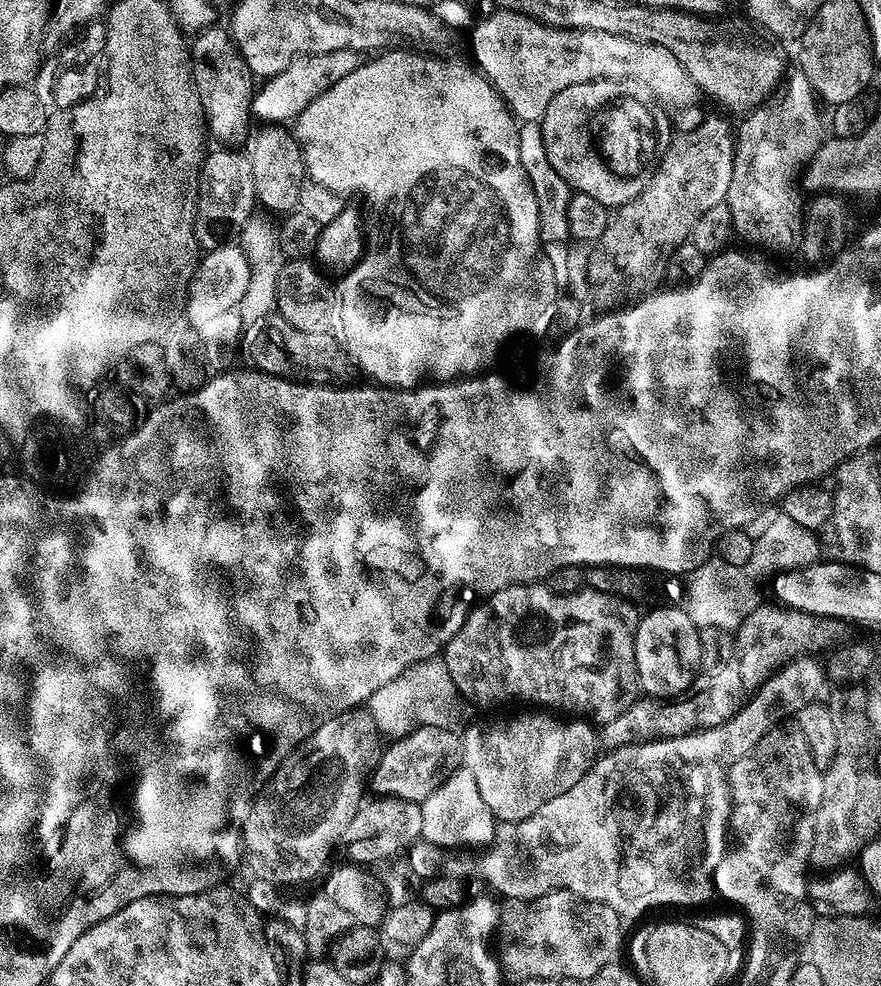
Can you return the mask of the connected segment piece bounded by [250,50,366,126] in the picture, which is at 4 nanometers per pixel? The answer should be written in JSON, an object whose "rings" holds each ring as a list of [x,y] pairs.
{"rings":[[[330,50],[330,54],[300,56],[294,62],[290,62],[286,70],[267,77],[261,83],[264,85],[261,88],[259,85],[253,91],[250,103],[251,115],[254,114],[258,119],[264,120],[260,122],[268,126],[283,125],[283,120],[295,121],[296,117],[302,114],[302,110],[306,110],[306,106],[314,102],[314,98],[326,94],[326,90],[330,90],[334,82],[342,82],[342,78],[354,74],[354,70],[358,70],[358,66],[362,66],[365,59],[365,53],[354,50]]]}

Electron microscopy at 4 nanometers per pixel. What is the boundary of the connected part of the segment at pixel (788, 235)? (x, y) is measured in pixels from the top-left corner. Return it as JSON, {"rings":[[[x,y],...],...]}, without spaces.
{"rings":[[[794,70],[789,80],[783,81],[781,96],[772,94],[758,108],[753,108],[734,132],[736,153],[732,167],[732,181],[726,201],[732,211],[732,227],[752,244],[765,244],[768,248],[788,248],[797,243],[798,225],[802,220],[802,204],[796,201],[796,192],[791,186],[792,178],[801,166],[807,165],[826,139],[826,120],[820,117],[821,105],[816,91],[810,86],[804,72]]]}

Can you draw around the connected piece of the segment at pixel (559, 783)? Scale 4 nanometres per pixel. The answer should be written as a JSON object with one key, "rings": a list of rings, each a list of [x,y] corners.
{"rings":[[[528,710],[525,716],[512,716],[509,720],[492,720],[489,724],[472,724],[464,733],[458,736],[458,756],[462,761],[463,767],[466,769],[467,775],[470,777],[472,786],[478,790],[478,794],[482,798],[482,802],[488,807],[488,811],[492,813],[497,821],[507,822],[509,820],[525,820],[530,818],[530,814],[534,814],[534,810],[538,810],[546,802],[550,802],[550,798],[558,798],[558,794],[566,794],[566,790],[570,790],[570,786],[574,786],[583,778],[592,767],[597,759],[596,740],[598,744],[598,732],[596,732],[591,723],[584,718],[560,718],[564,720],[555,720],[555,715],[545,714],[540,710]]]}

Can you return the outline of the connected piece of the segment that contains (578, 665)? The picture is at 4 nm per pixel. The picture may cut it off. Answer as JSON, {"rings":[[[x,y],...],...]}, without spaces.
{"rings":[[[543,583],[519,584],[518,586],[508,586],[506,590],[498,590],[493,596],[481,599],[469,611],[464,620],[463,626],[450,638],[450,642],[444,645],[442,659],[446,670],[450,670],[450,678],[454,682],[457,693],[468,700],[473,700],[476,704],[504,704],[507,700],[521,700],[524,706],[539,706],[544,710],[556,710],[561,708],[564,714],[583,714],[589,721],[607,722],[615,718],[622,707],[620,701],[620,671],[626,664],[626,653],[632,647],[633,629],[630,624],[624,621],[624,616],[620,613],[621,605],[613,597],[606,593],[596,592],[595,589],[584,586],[579,592],[563,594],[552,593]]]}

